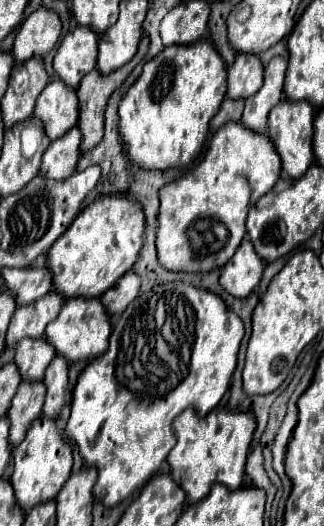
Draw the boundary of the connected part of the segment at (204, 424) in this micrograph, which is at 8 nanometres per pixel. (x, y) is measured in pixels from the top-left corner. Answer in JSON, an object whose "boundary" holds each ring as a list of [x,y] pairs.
{"boundary":[[[186,408],[174,418],[176,446],[168,454],[170,474],[174,482],[186,492],[188,504],[194,504],[208,496],[214,484],[224,484],[230,490],[238,490],[244,480],[244,466],[248,446],[256,430],[256,418],[252,412],[230,412],[214,408],[208,416],[196,416],[194,408]]]}

